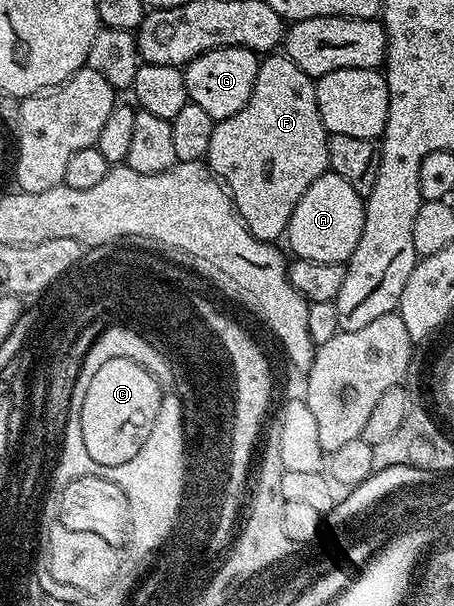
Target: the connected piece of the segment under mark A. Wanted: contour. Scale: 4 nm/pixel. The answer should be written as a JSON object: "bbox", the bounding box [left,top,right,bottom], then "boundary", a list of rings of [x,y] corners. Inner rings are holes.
{"bbox":[285,172,365,263],"boundary":[[[330,172],[322,174],[301,196],[297,208],[291,217],[291,223],[287,225],[285,242],[291,245],[292,255],[295,258],[308,258],[314,262],[337,262],[346,263],[352,252],[357,248],[357,240],[361,240],[363,235],[363,225],[365,224],[365,199],[346,180],[341,180],[341,176]]]}

